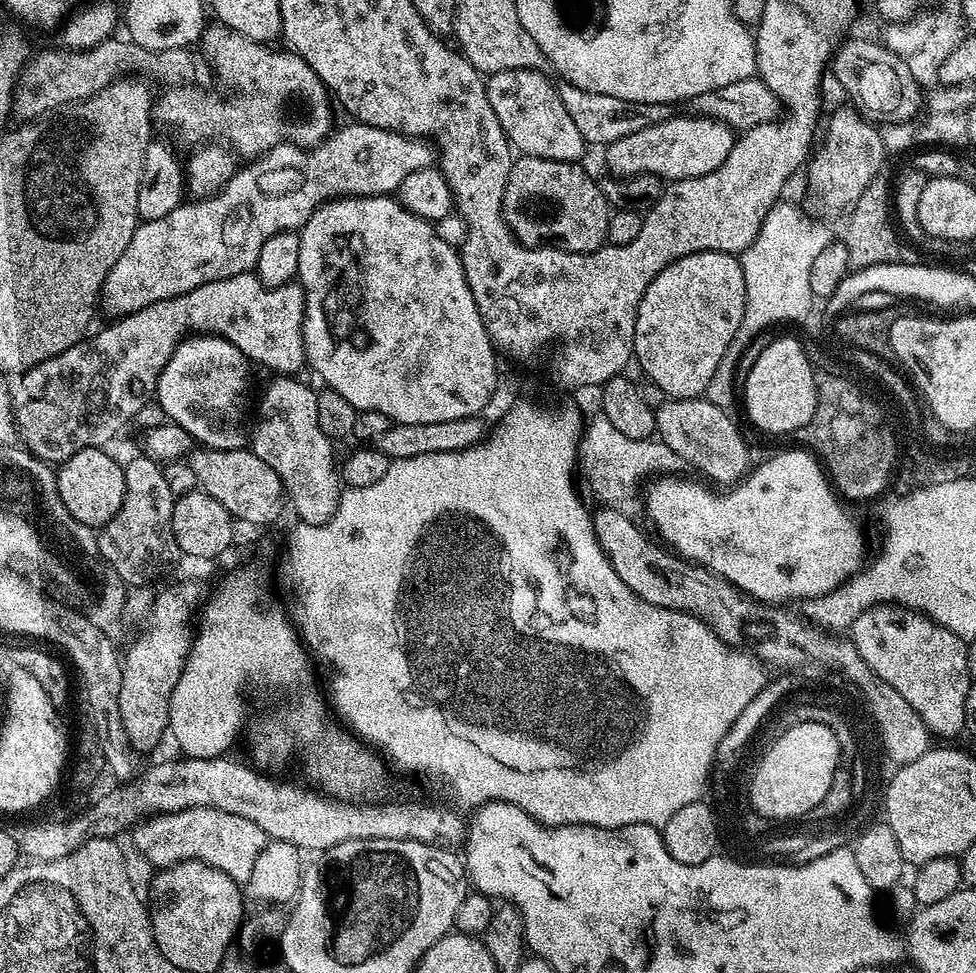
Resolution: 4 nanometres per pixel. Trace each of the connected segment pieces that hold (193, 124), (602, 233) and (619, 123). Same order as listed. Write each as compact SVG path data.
M209 27L202 37L202 56L210 65L214 76L216 72L221 86L228 88L228 93L220 97L212 92L204 92L208 90L201 90L196 86L169 87L165 91L168 93L161 100L159 97L154 104L154 120L157 125L169 124L180 132L205 132L208 138L223 138L230 145L231 151L240 158L263 156L274 146L287 143L311 150L333 131L333 101L330 99L329 90L320 81L318 74L314 74L314 70L296 55L295 51L279 52L272 48L276 46L271 43L251 40L232 28L215 27Z
M517 155L512 161L510 178L506 178L504 219L516 239L528 248L557 248L567 252L596 252L605 247L608 238L610 205L602 194L599 183L588 177L588 172L576 162L558 162L550 158Z
M560 80L556 84L558 94L562 98L562 106L566 106L570 118L574 118L574 126L582 134L585 145L600 144L607 146L618 142L618 138L626 138L630 134L638 134L638 130L646 130L646 126L654 126L658 122L666 122L674 114L673 105L658 102L626 102L622 98L610 98L610 94L594 94L584 92L569 80Z

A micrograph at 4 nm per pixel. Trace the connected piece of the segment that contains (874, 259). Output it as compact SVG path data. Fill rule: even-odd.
M881 174L874 177L870 186L866 186L866 190L862 190L858 202L850 209L852 217L848 220L848 229L842 235L842 241L846 250L849 251L849 262L853 269L879 264L921 263L922 256L919 256L910 245L904 244L905 237L899 231L896 233L892 229L894 208L890 203L890 180L888 184L886 176Z

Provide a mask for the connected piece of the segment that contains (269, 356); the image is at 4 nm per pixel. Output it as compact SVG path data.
M252 272L206 282L186 294L154 302L128 316L113 319L111 323L87 343L78 343L23 373L16 392L11 393L12 414L16 417L19 439L24 439L23 447L49 466L59 466L87 448L104 448L127 424L131 425L138 410L153 399L158 378L180 341L193 334L221 336L253 365L273 368L276 374L296 374L306 364L303 288L296 282L267 288Z

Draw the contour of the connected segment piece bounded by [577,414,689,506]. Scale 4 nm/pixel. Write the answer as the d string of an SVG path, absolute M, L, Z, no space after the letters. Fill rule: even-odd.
M596 414L590 424L585 425L581 437L577 445L577 457L578 464L581 471L586 476L586 480L591 490L601 499L600 502L608 506L620 506L622 502L628 501L634 494L636 486L640 480L646 476L658 476L658 475L683 475L688 469L688 463L683 457L679 457L674 453L674 450L670 449L670 446L666 446L665 443L659 441L659 439L634 439L629 438L626 434L619 433L610 420L603 414Z

